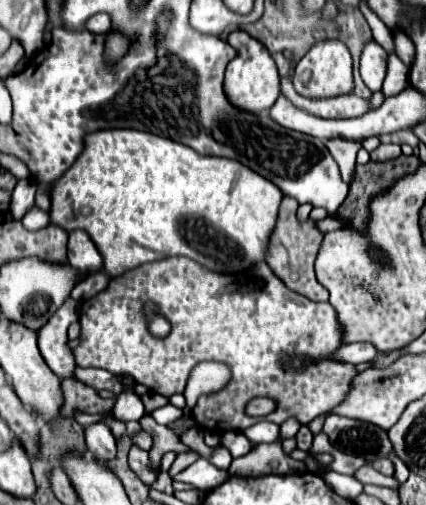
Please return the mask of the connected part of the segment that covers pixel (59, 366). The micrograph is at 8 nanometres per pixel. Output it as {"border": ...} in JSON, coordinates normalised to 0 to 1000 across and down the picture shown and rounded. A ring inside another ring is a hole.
{"border":[[[167,590],[153,594],[153,606],[124,622],[120,638],[106,642],[92,661],[87,661],[87,677],[92,677],[92,697],[106,713],[106,721],[124,733],[124,741],[138,752],[157,752],[157,749],[176,749],[176,709],[171,697],[162,689],[162,673],[157,673],[157,650],[167,638],[176,638],[185,630],[181,622],[181,598],[171,598]]]}

